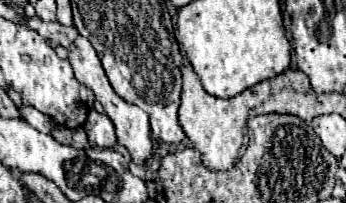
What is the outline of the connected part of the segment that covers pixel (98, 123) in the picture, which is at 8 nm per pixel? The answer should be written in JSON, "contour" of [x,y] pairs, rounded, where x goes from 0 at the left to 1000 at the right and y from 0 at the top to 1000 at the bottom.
{"contour":[[[260,547],[254,576],[249,576],[249,606],[237,616],[249,665],[254,665],[254,695],[260,714],[272,724],[329,724],[335,714],[335,665],[329,665],[329,616],[324,596],[312,586],[312,567],[301,557],[283,557],[283,547]]]}

